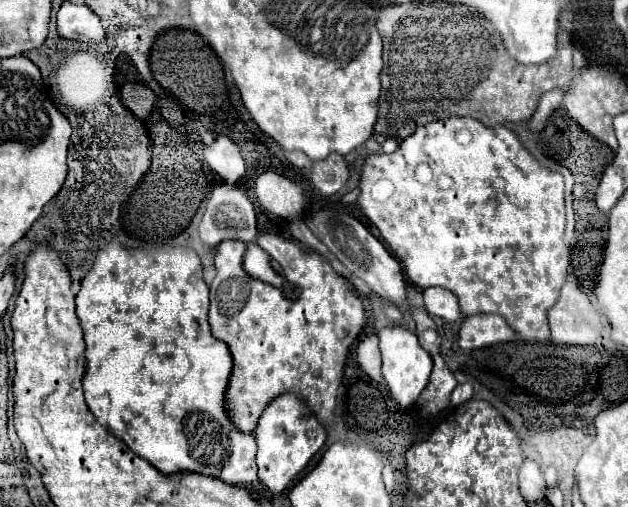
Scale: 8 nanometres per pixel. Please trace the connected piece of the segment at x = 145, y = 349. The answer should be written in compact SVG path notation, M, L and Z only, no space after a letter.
M118 240L108 242L104 250L96 256L90 272L82 280L80 292L76 296L76 316L80 320L82 332L84 332L84 342L86 342L86 374L82 378L84 384L84 398L94 414L94 418L106 426L112 434L122 438L138 456L146 458L156 470L162 474L178 474L178 472L198 472L204 476L220 478L228 484L236 486L246 486L258 480L256 476L256 440L252 432L242 432L238 426L230 420L230 414L224 410L224 390L228 388L228 378L232 374L232 354L224 342L212 338L210 324L208 324L208 286L202 280L202 264L200 258L194 250L190 248L170 248L170 250L160 250L160 252L150 252L150 250L128 250L124 248Z

